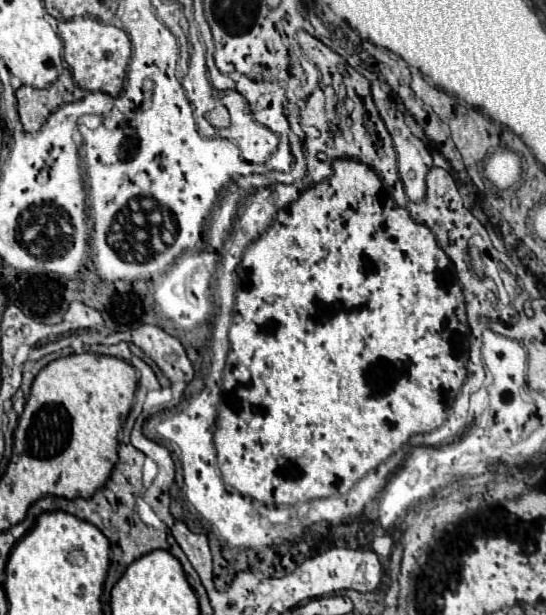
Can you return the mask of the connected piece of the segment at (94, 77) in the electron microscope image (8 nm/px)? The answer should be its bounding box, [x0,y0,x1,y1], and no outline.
[58,18,132,96]

